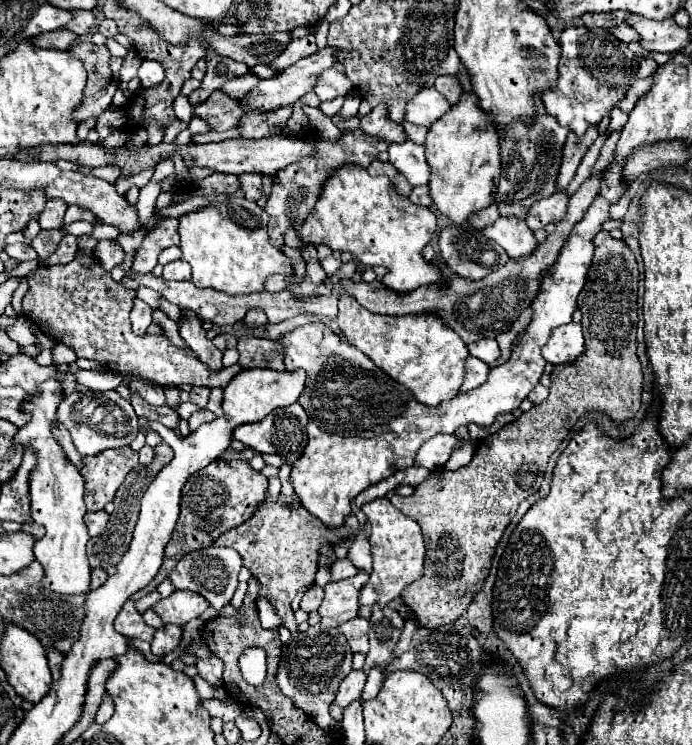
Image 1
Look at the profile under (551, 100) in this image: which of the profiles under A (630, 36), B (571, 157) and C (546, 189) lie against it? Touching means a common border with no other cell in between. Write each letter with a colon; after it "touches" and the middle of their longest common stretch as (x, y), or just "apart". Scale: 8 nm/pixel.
A: touches (618, 38)
B: touches (582, 134)
C: touches (553, 115)

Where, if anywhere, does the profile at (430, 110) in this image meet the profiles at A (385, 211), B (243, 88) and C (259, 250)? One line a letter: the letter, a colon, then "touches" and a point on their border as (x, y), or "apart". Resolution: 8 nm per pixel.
A: apart
B: apart
C: apart

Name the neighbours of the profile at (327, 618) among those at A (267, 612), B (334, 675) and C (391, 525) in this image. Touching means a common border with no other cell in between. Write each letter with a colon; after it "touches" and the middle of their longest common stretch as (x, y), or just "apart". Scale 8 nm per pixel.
A: apart
B: touches (328, 628)
C: touches (361, 589)

